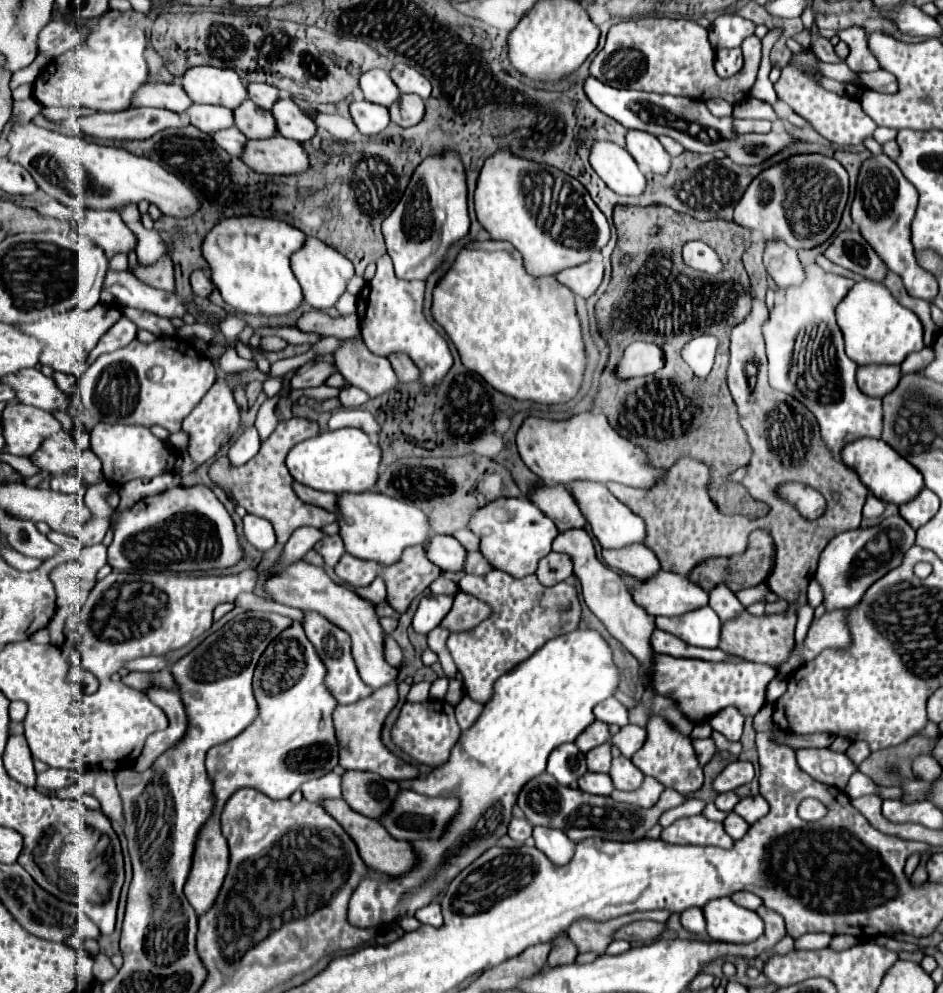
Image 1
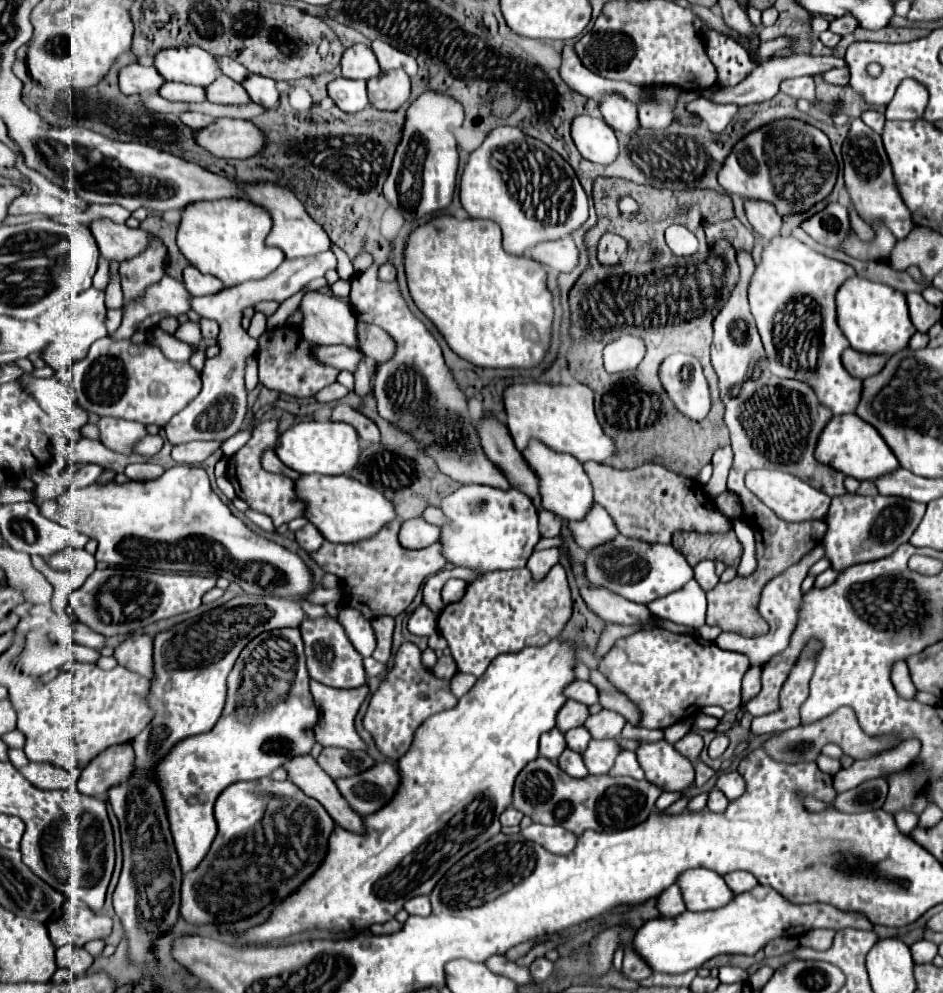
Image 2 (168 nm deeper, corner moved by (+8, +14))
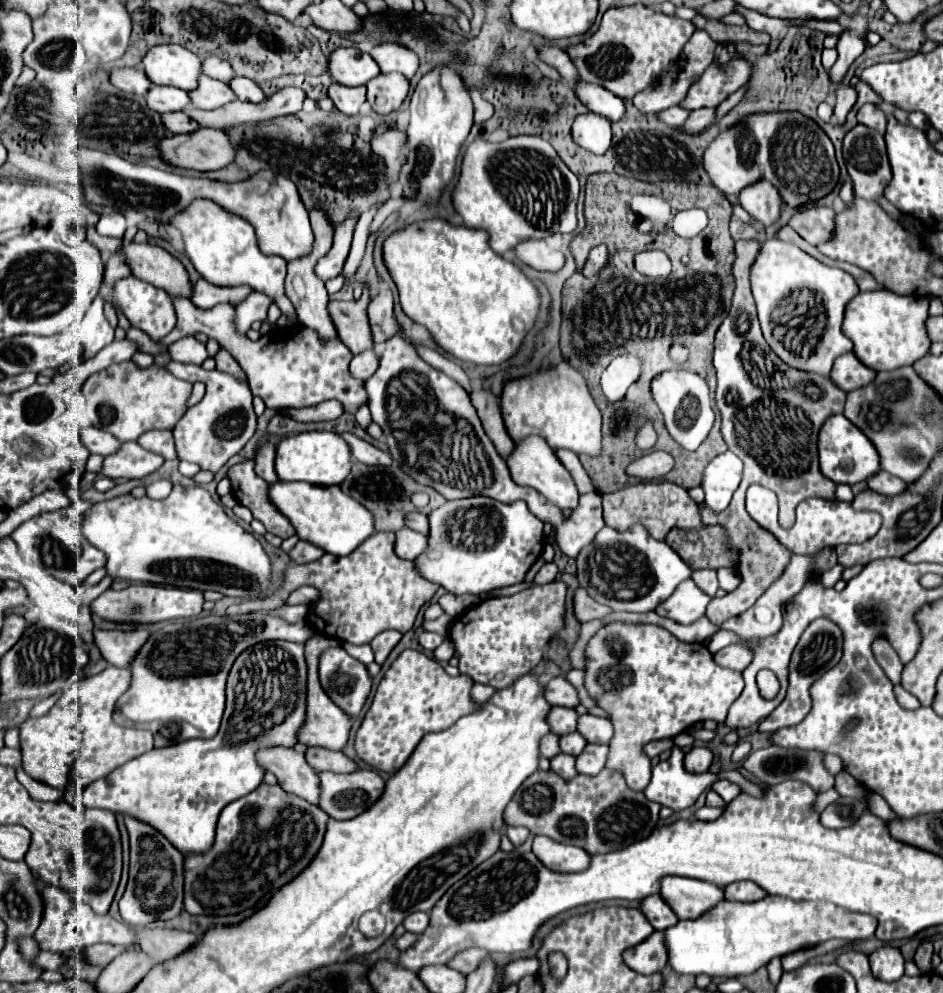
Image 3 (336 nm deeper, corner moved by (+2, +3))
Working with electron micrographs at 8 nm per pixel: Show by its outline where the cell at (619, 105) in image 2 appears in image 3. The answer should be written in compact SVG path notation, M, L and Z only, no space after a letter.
M580 80L580 84L576 84L576 94L590 112L608 118L610 122L620 122L624 118L624 114L626 114L624 100L614 96L606 88L596 88L596 84L594 86L584 84Z

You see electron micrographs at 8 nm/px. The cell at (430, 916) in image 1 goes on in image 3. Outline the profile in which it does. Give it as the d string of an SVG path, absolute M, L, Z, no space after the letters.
M414 912L414 914L408 914L406 920L404 920L404 928L408 932L414 932L414 934L420 934L428 928L430 924L430 916L426 912Z

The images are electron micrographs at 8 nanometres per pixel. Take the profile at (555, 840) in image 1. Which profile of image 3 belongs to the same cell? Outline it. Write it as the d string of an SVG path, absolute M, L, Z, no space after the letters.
M536 836L532 852L542 860L542 864L546 864L546 868L552 868L556 872L582 872L588 868L590 860L590 854L584 852L584 848L560 844L548 836Z

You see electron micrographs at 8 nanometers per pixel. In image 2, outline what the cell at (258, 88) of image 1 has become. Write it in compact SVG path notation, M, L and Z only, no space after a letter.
M218 57L218 69L220 69L224 75L228 75L230 79L238 81L238 83L248 75L248 71L244 69L244 65L240 65L238 61L234 61L234 59L230 59L230 57Z

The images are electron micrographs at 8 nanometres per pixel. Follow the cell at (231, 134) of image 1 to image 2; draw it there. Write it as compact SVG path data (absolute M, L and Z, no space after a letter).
M182 113L180 119L182 119L182 123L188 125L190 129L202 129L202 127L206 127L206 125L210 125L210 123L214 121L212 117L204 115L204 113Z

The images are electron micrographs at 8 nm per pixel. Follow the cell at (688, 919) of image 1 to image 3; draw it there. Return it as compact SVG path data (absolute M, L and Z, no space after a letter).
M648 896L648 900L644 900L644 904L642 904L642 912L644 912L644 916L648 916L654 930L666 930L678 922L678 916L664 902L662 896Z

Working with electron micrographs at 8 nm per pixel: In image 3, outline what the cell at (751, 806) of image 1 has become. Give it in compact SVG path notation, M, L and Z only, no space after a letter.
M716 780L716 782L712 784L712 790L714 790L716 794L720 794L726 804L732 802L732 800L740 794L740 786L734 784L734 782L728 782L728 780Z

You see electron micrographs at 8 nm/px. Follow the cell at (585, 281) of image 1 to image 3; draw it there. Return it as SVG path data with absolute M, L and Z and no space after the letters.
M528 240L520 244L514 252L524 264L532 266L534 270L546 270L546 272L558 272L566 264L566 256L560 250L550 248L544 240Z

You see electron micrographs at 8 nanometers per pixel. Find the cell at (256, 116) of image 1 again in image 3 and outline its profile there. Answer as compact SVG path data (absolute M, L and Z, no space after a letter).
M200 76L200 84L196 90L190 92L190 96L192 96L192 106L202 110L216 110L236 100L236 94L226 82L212 80L208 76Z

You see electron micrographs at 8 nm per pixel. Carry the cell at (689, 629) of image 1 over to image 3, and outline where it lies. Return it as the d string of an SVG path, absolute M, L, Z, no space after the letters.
M686 580L664 604L660 604L660 608L656 608L656 614L688 626L706 614L708 602L710 596L704 594L694 580Z

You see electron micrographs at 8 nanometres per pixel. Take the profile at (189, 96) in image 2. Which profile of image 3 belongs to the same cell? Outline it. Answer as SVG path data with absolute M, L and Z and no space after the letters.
M152 86L148 92L148 106L160 114L180 112L190 104L188 92L172 86Z

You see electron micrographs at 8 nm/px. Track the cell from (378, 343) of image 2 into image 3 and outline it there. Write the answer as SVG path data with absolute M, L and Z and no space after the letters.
M364 292L360 300L352 300L352 302L330 300L328 304L328 310L332 312L332 320L336 320L340 340L348 348L352 348L352 354L374 350L372 328L366 312L368 302L370 302L370 294Z

